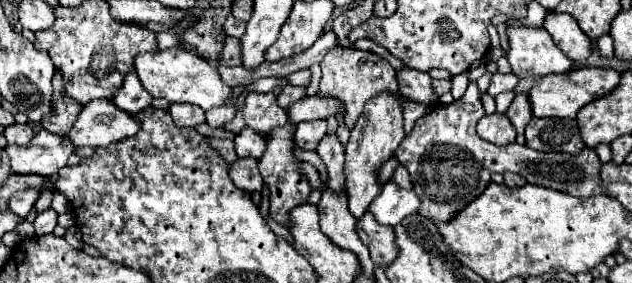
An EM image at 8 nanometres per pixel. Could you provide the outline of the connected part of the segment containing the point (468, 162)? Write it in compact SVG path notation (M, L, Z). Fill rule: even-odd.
M469 84L461 100L449 106L437 104L429 114L415 122L413 132L399 144L397 156L413 178L415 194L421 198L421 216L439 222L449 220L487 188L493 172L515 172L525 176L527 182L573 196L603 194L603 182L599 176L593 176L601 166L593 148L585 148L579 156L567 156L561 152L535 152L519 144L495 146L481 140L475 132L475 126L483 114L485 110L477 84Z

